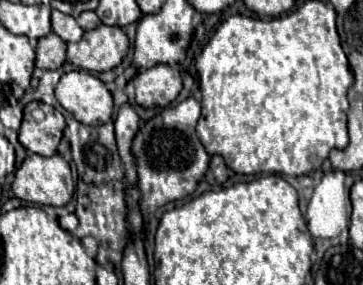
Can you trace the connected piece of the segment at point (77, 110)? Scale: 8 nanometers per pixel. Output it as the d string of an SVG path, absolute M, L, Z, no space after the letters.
M90 72L64 74L56 86L56 98L82 124L96 126L96 122L106 124L112 118L112 94Z

